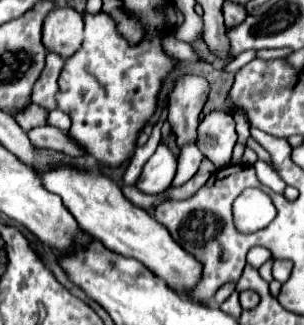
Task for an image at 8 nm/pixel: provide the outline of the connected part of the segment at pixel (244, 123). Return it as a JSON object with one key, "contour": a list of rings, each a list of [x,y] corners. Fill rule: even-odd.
{"contour":[[[243,112],[235,114],[235,122],[237,122],[237,134],[239,134],[239,142],[243,146],[247,146],[247,138],[249,138],[249,120]]]}

